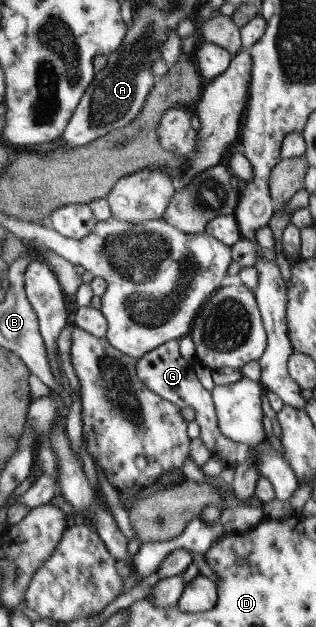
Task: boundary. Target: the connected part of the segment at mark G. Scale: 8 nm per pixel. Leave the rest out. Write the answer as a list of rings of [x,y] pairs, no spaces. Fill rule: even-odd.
[[[170,340],[153,352],[147,353],[143,358],[138,359],[137,370],[138,377],[154,393],[160,394],[165,400],[171,401],[181,408],[192,408],[196,414],[195,422],[199,424],[201,430],[200,438],[211,452],[211,457],[215,461],[217,460],[222,468],[237,468],[242,458],[244,447],[238,442],[227,438],[221,430],[214,396],[197,378],[197,372],[193,368],[192,361],[188,361],[183,356],[180,349],[180,340]]]

